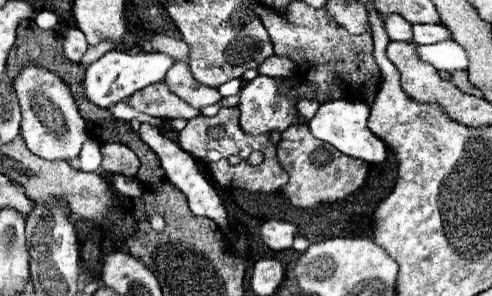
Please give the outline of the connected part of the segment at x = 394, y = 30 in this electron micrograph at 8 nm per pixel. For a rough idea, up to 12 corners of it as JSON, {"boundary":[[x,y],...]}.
{"boundary":[[402,16],[384,18],[390,40],[412,40],[412,24]]}

